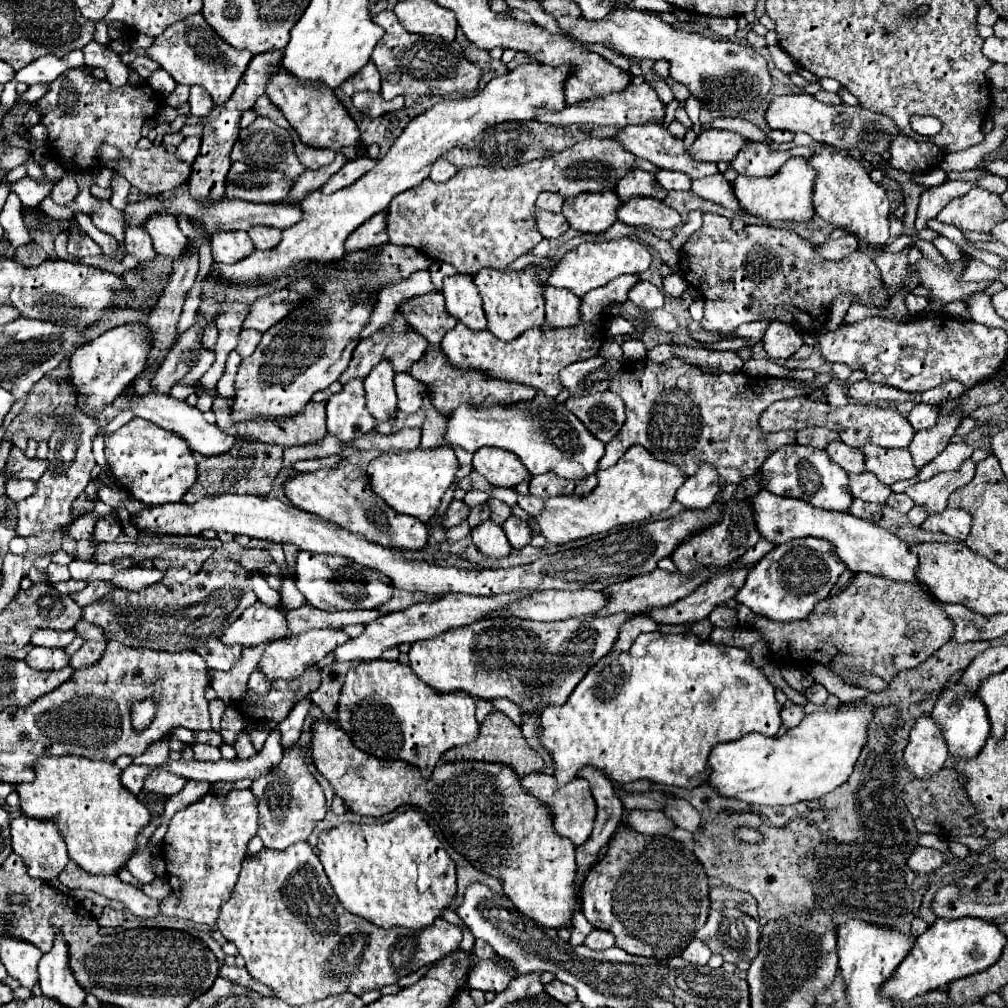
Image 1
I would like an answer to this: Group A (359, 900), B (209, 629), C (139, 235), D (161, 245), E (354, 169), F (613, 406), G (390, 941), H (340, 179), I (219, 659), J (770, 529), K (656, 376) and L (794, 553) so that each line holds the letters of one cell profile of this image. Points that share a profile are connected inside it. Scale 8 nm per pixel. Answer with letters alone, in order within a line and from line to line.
A
B
C
D
E H
F
G
I
J
K
L

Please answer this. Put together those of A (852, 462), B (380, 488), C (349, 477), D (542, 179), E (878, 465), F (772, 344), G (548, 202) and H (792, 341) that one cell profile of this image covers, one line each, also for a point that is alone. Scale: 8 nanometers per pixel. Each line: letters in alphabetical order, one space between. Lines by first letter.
A
B
C
D
E
F H
G

